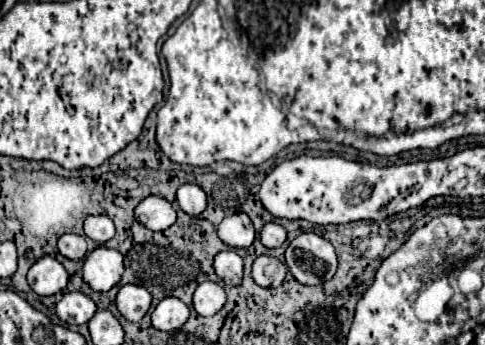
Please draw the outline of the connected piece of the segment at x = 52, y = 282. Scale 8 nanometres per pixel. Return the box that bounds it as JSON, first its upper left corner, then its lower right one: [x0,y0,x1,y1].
[27,254,69,296]

